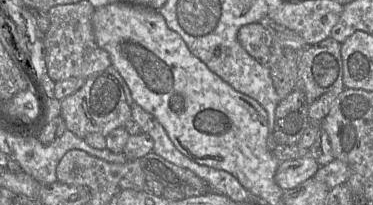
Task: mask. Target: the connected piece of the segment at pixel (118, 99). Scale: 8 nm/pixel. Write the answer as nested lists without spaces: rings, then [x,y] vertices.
[[[104,71],[88,77],[76,93],[61,101],[61,116],[66,128],[82,139],[91,133],[99,133],[106,137],[114,129],[125,127],[126,121],[131,118],[131,108],[120,83]]]

